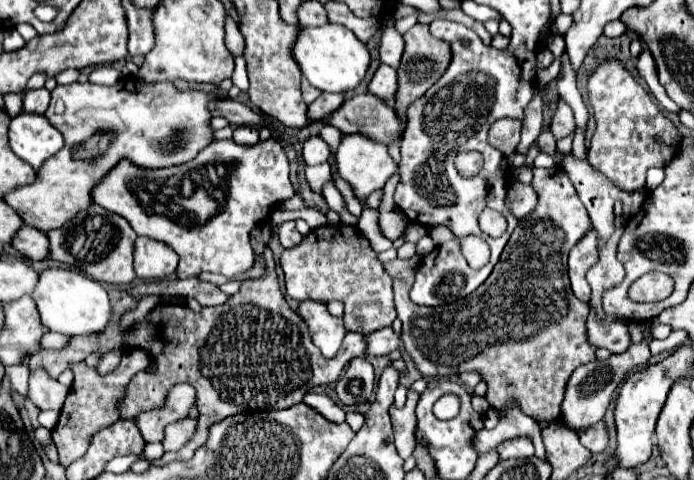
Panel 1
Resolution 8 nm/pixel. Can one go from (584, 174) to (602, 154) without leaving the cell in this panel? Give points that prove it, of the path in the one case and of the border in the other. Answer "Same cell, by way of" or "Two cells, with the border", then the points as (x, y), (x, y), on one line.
Two cells, with the border (586, 161), (596, 171), (605, 175), (618, 189), (627, 192), (639, 191)

